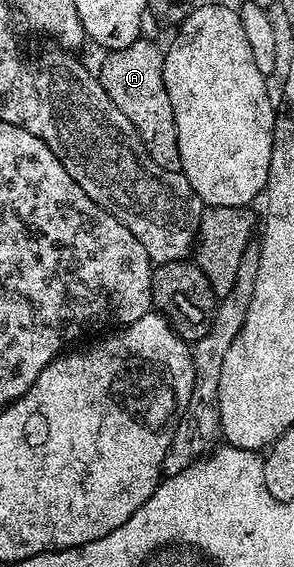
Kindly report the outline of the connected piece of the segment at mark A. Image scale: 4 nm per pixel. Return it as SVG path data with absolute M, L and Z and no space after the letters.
M141 36L130 48L109 50L100 62L98 77L106 96L118 104L118 112L134 124L146 152L158 164L158 168L179 170L178 132L174 124L174 108L170 108L170 96L164 83L164 50Z

